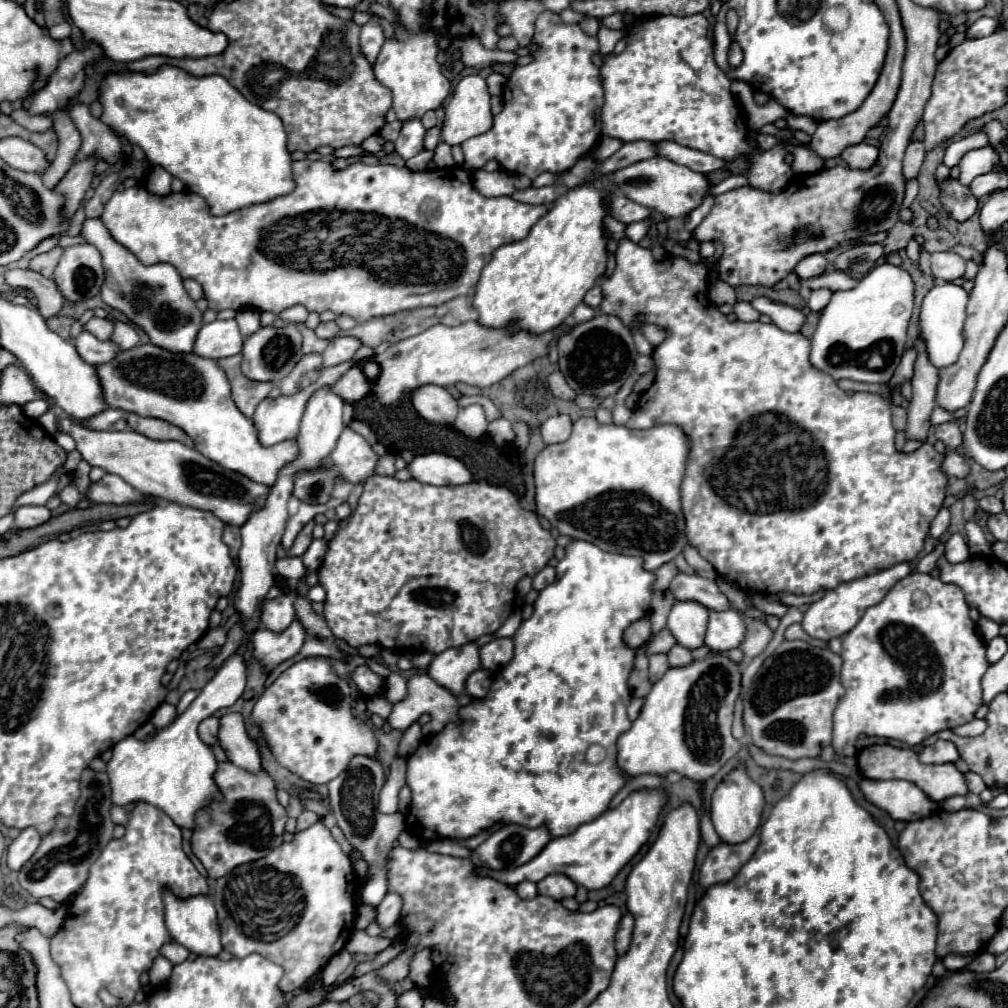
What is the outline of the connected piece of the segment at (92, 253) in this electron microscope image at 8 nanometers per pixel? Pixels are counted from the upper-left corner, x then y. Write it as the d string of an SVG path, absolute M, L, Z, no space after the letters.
M88 243L66 247L54 271L54 283L66 303L80 303L98 295L102 279L100 253Z

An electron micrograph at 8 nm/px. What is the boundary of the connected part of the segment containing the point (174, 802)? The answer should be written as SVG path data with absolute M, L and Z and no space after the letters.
M244 645L224 661L222 669L218 669L214 681L210 681L192 705L176 717L168 727L156 731L156 735L140 741L136 737L126 737L114 747L114 755L108 763L108 777L112 791L112 801L116 805L140 803L146 801L158 809L162 809L178 827L192 829L194 813L206 807L210 801L218 801L222 797L218 787L214 785L216 773L216 757L210 747L198 737L198 721L210 717L214 711L222 707L230 707L242 695L246 687L246 665L244 665Z

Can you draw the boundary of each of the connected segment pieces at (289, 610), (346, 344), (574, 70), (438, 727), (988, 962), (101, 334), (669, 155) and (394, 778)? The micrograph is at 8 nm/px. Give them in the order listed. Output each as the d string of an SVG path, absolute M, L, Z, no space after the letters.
M282 595L276 599L264 599L260 607L260 621L270 631L282 631L294 621L294 605L292 599L284 599Z
M336 337L336 339L332 339L330 345L326 347L326 351L322 353L324 367L334 367L334 365L340 365L344 361L350 361L360 345L362 343L354 337Z
M542 11L536 19L536 33L530 41L532 63L516 67L504 87L502 99L504 107L494 117L492 129L482 135L470 137L462 143L464 161L468 169L482 169L486 161L494 159L508 173L522 173L530 179L544 171L564 173L574 167L574 163L590 153L600 139L600 109L604 103L604 87L600 77L600 67L594 65L592 55L598 51L598 37L586 35L578 23L562 23L558 13Z
M420 673L420 675L414 675L408 679L408 695L404 701L400 703L394 703L394 709L392 709L392 715L390 715L390 725L398 731L406 731L420 715L428 713L432 717L432 727L434 731L442 731L448 723L460 723L460 717L458 717L458 697L452 695L448 689L440 687L436 681L432 681L426 673Z
M980 953L974 961L970 961L964 969L960 971L976 971L976 973L982 973L982 971L994 971L996 969L996 963L994 963L994 955L990 953Z
M92 317L92 319L84 325L84 329L88 329L96 339L106 341L106 339L112 335L112 331L114 331L114 323L110 323L110 321L106 321L106 319Z
M662 141L658 143L658 155L678 163L678 165L684 165L684 167L690 167L692 171L696 173L710 173L710 171L716 171L716 169L722 169L726 165L724 159L718 159L714 155L708 155L708 153L702 153L702 151L696 151L696 149L690 149L690 147L682 147L678 143L672 143L672 141Z
M394 759L394 763L390 765L388 779L380 791L378 809L382 813L396 813L398 811L398 793L400 793L402 785L406 783L404 773L406 773L406 759Z

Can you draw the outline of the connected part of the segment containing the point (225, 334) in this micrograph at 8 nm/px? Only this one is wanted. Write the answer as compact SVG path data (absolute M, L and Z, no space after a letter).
M234 319L228 321L212 321L202 325L198 331L194 353L206 359L222 359L242 351L244 337L238 331L238 323Z

